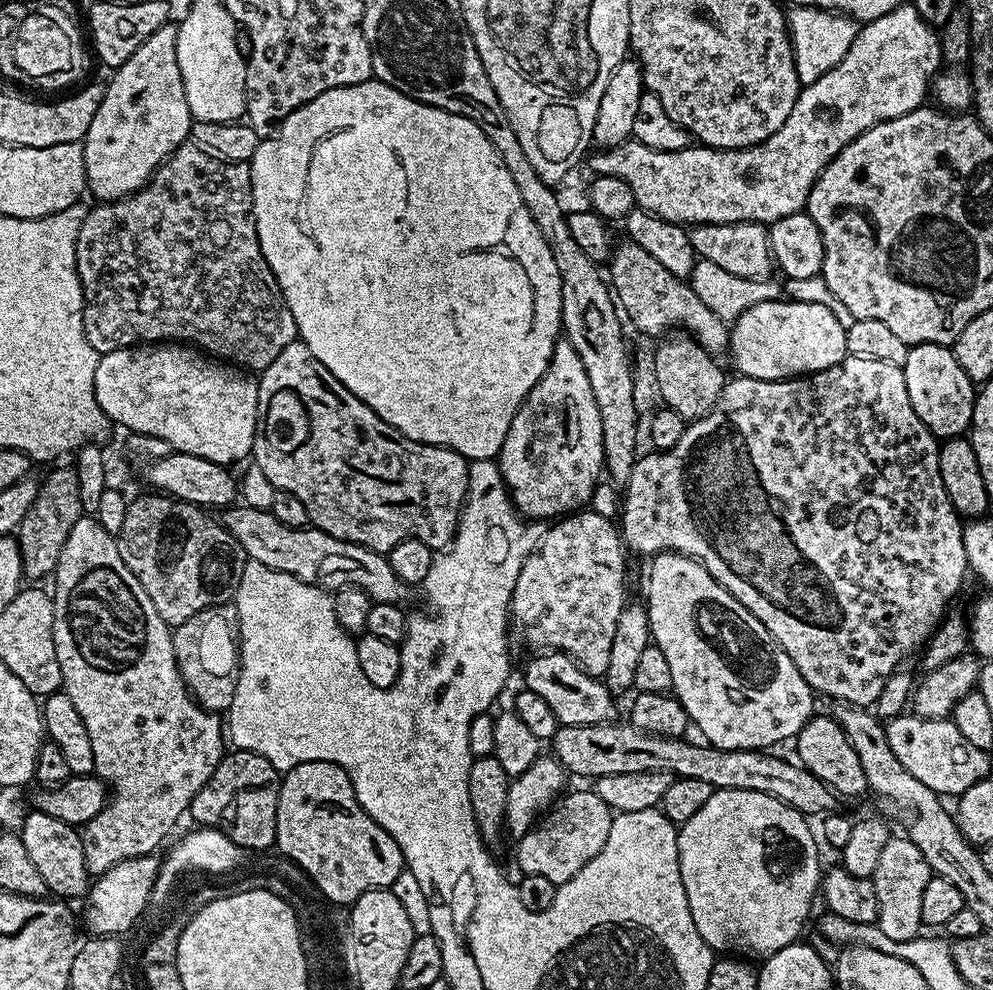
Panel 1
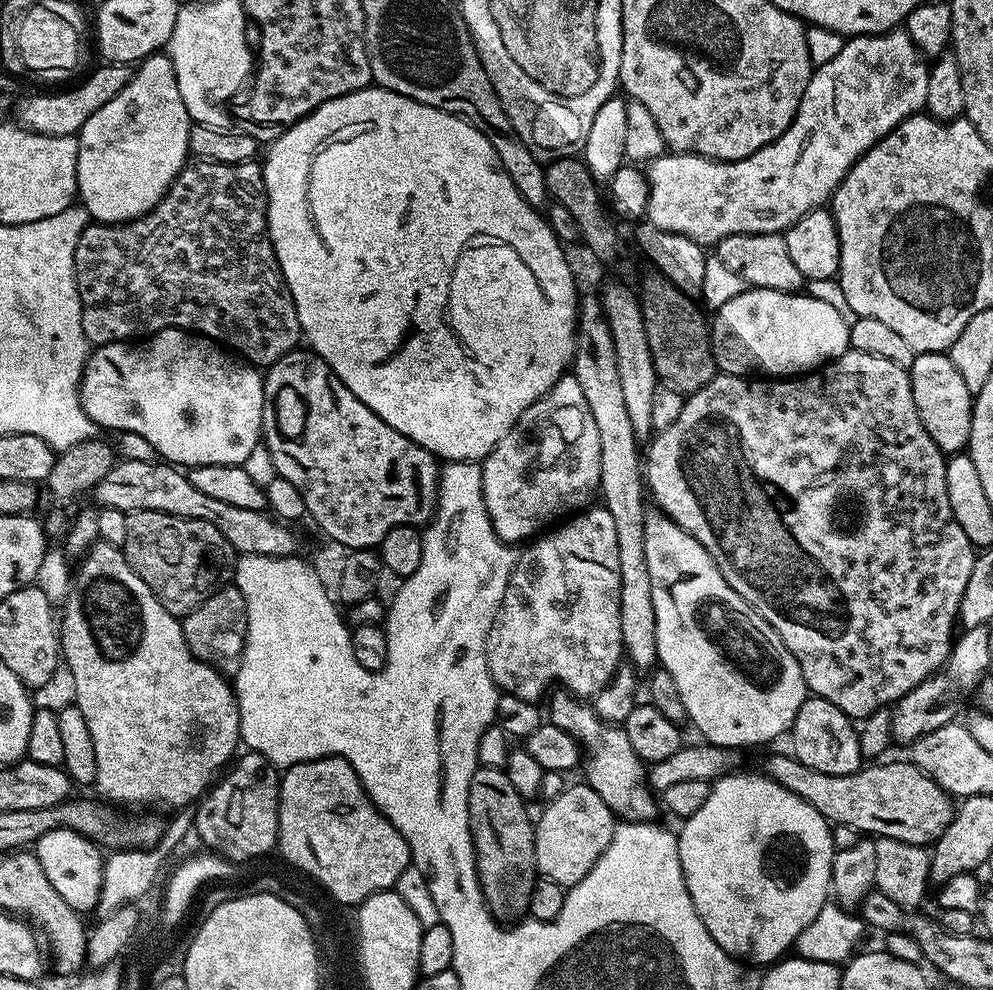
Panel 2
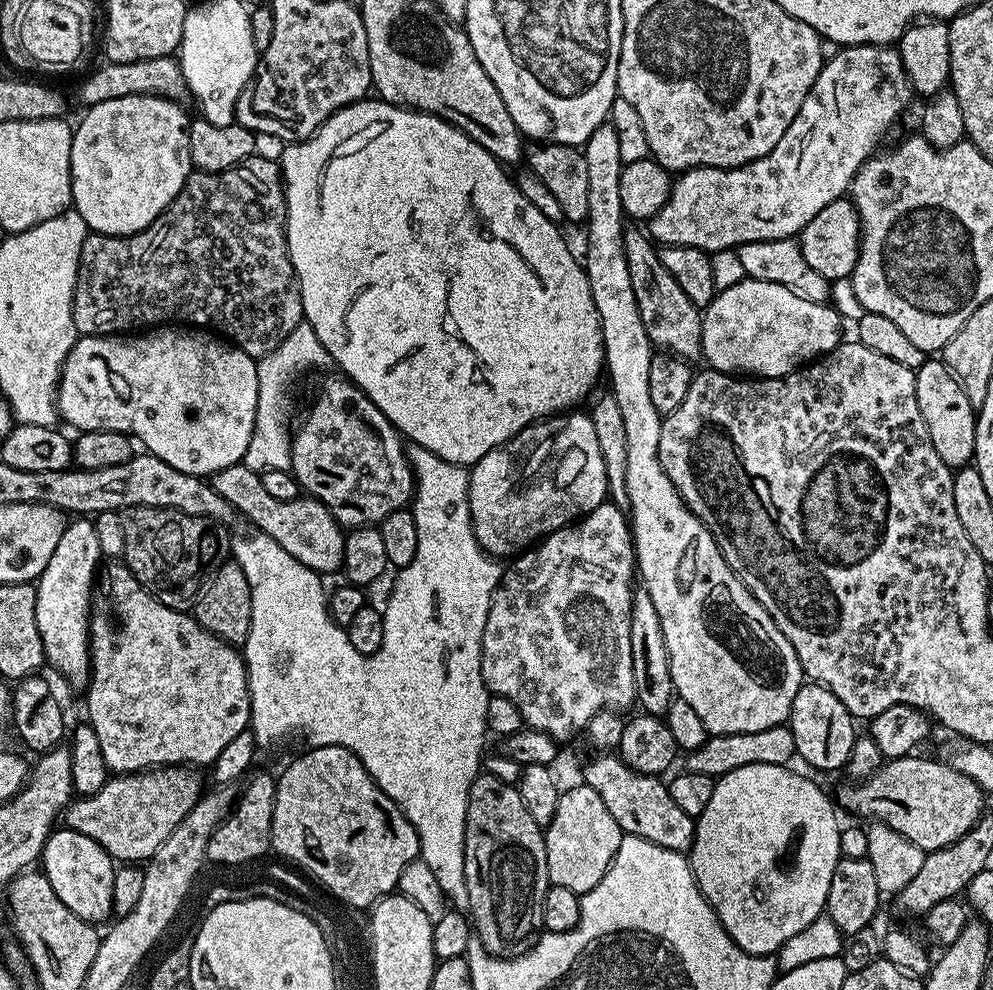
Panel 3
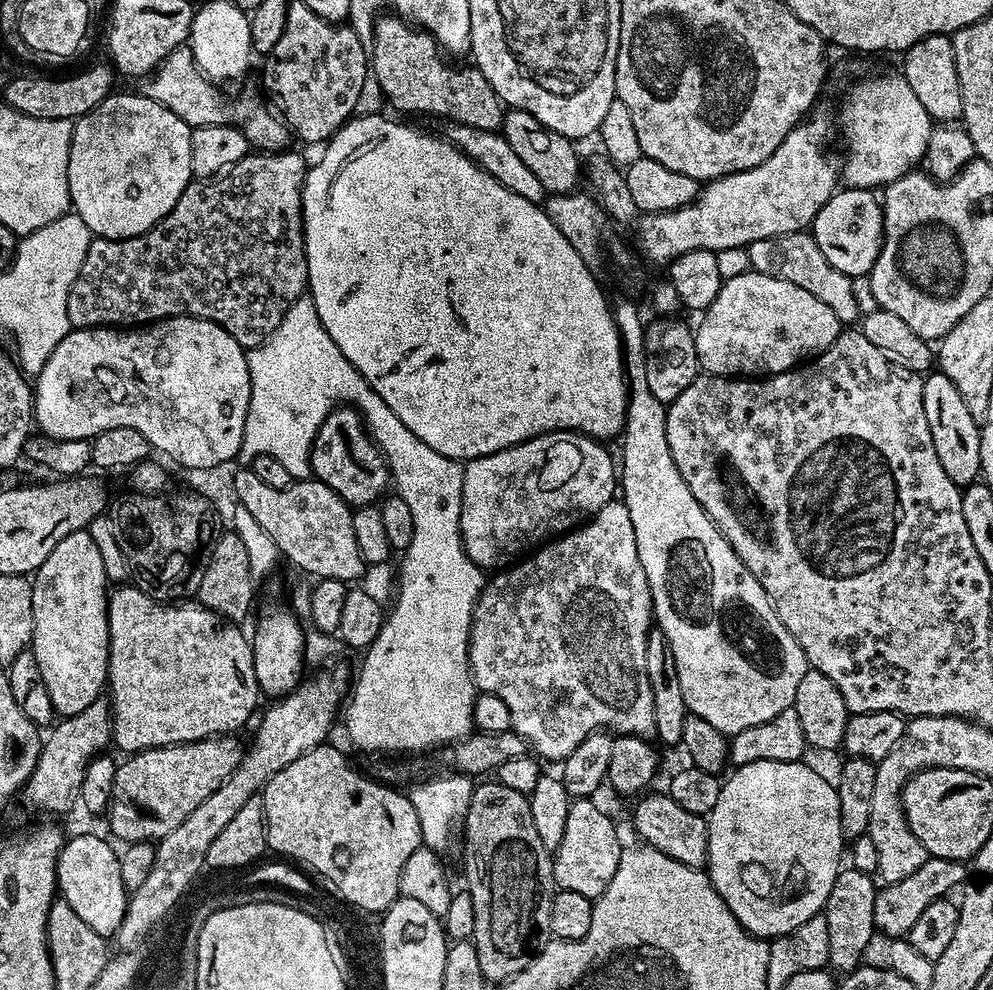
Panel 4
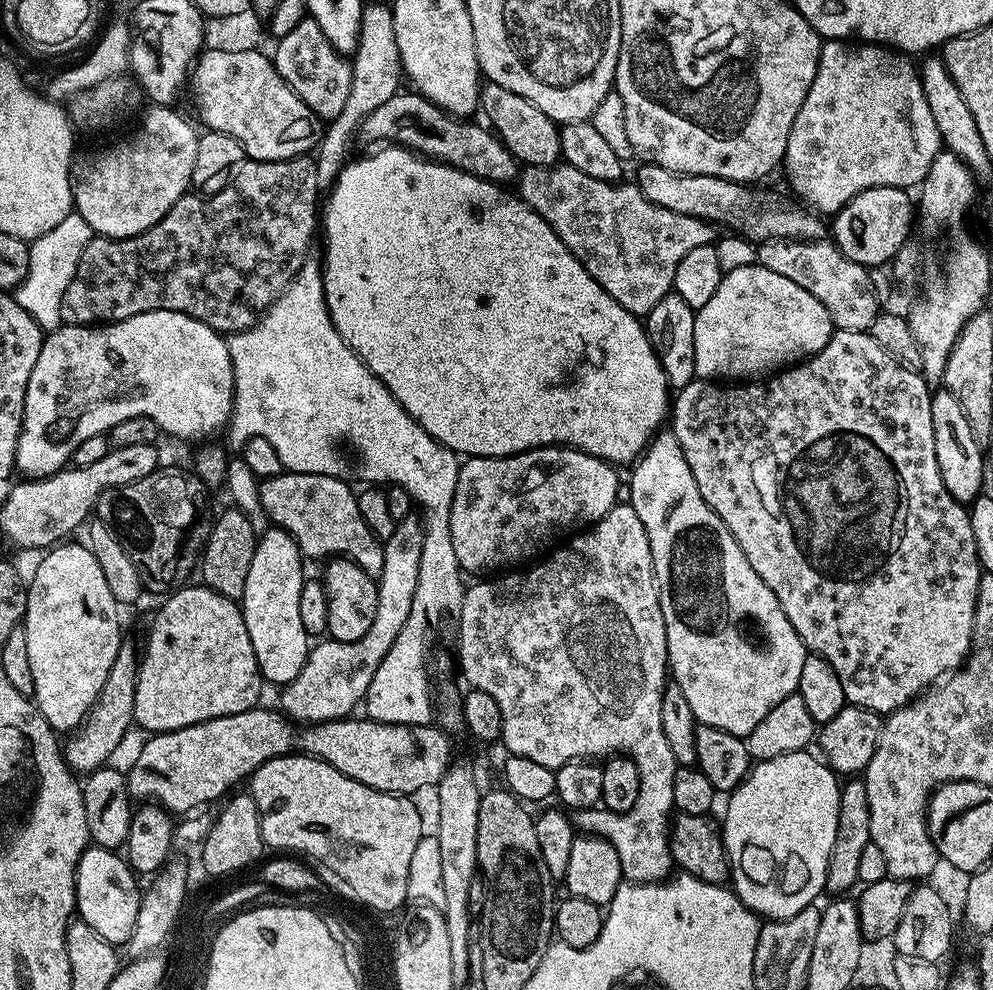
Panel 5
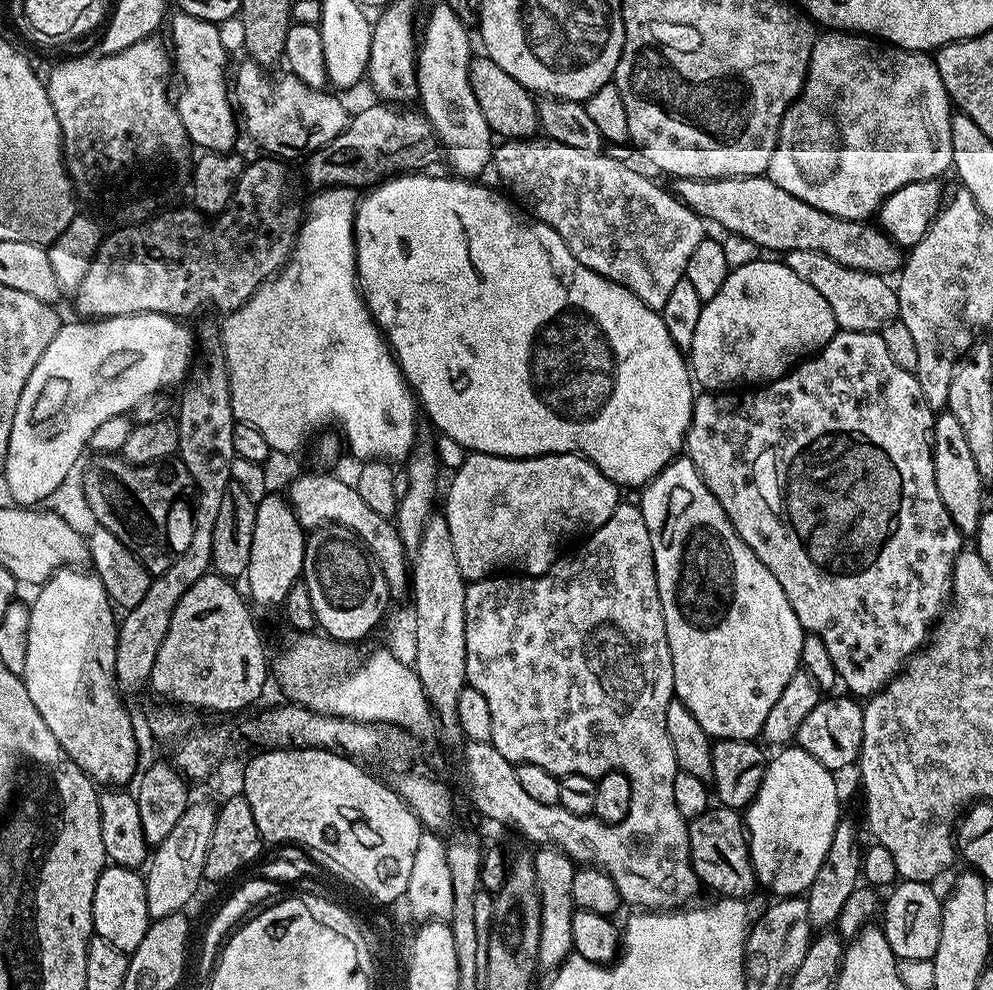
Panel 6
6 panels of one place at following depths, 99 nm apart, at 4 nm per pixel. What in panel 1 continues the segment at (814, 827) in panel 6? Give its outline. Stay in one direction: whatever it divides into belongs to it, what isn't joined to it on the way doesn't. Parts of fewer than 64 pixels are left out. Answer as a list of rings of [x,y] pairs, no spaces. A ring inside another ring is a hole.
[[[717,788],[710,794],[706,806],[690,818],[690,822],[679,825],[676,841],[678,842],[678,866],[682,874],[682,886],[686,890],[686,902],[690,906],[690,914],[694,918],[694,926],[698,926],[698,934],[708,943],[716,954],[743,954],[745,957],[760,956],[767,958],[778,954],[778,950],[793,947],[812,912],[812,899],[817,899],[822,888],[822,867],[820,868],[820,848],[817,833],[811,828],[809,817],[792,808],[786,802],[774,798],[770,794],[762,794],[758,790],[726,790]]]

